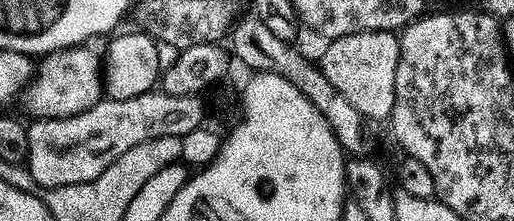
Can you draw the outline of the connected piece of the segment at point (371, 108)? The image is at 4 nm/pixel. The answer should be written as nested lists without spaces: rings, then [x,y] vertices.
[[[364,32],[339,38],[328,45],[319,67],[325,77],[369,122],[388,121],[395,110],[395,74],[401,61],[401,42],[392,32]]]

